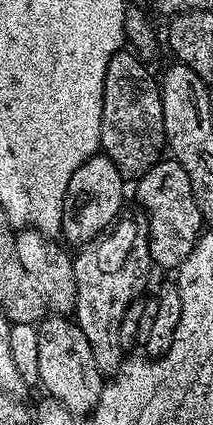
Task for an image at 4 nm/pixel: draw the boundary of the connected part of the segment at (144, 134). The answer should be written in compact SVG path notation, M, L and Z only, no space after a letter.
M132 50L116 51L107 61L103 85L100 150L129 181L147 174L166 150L161 89L155 75L144 66L148 67Z

